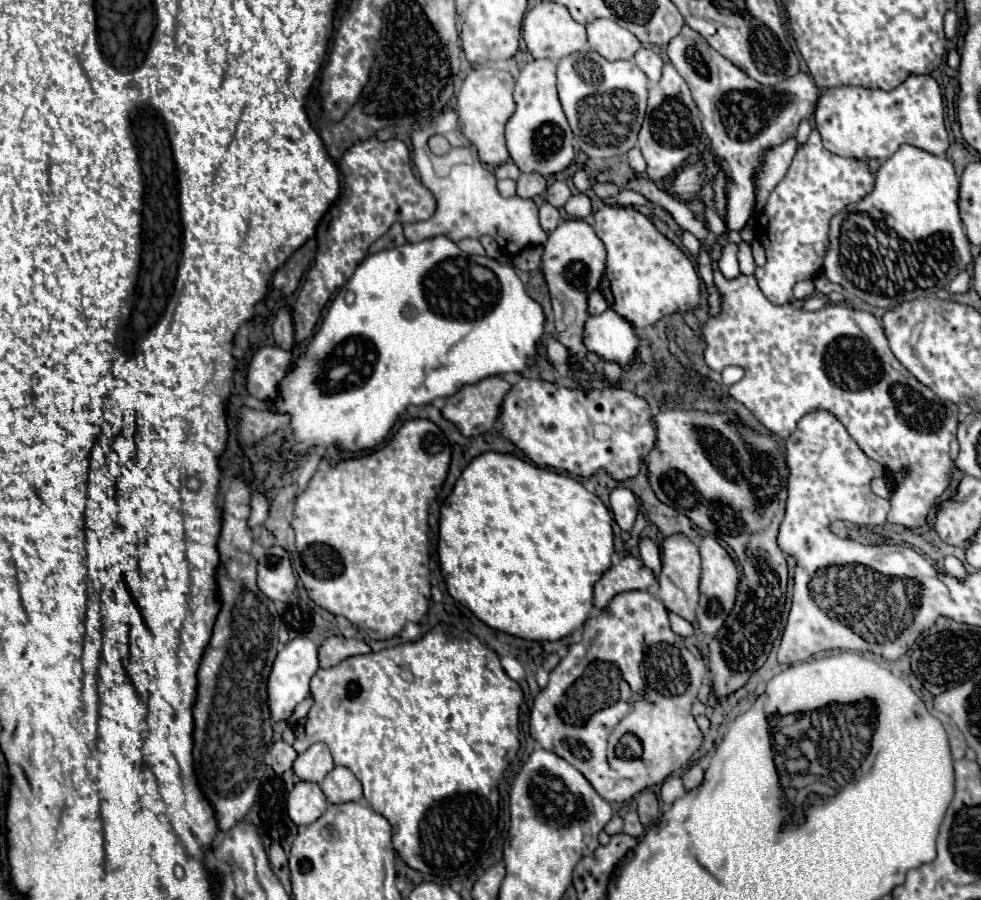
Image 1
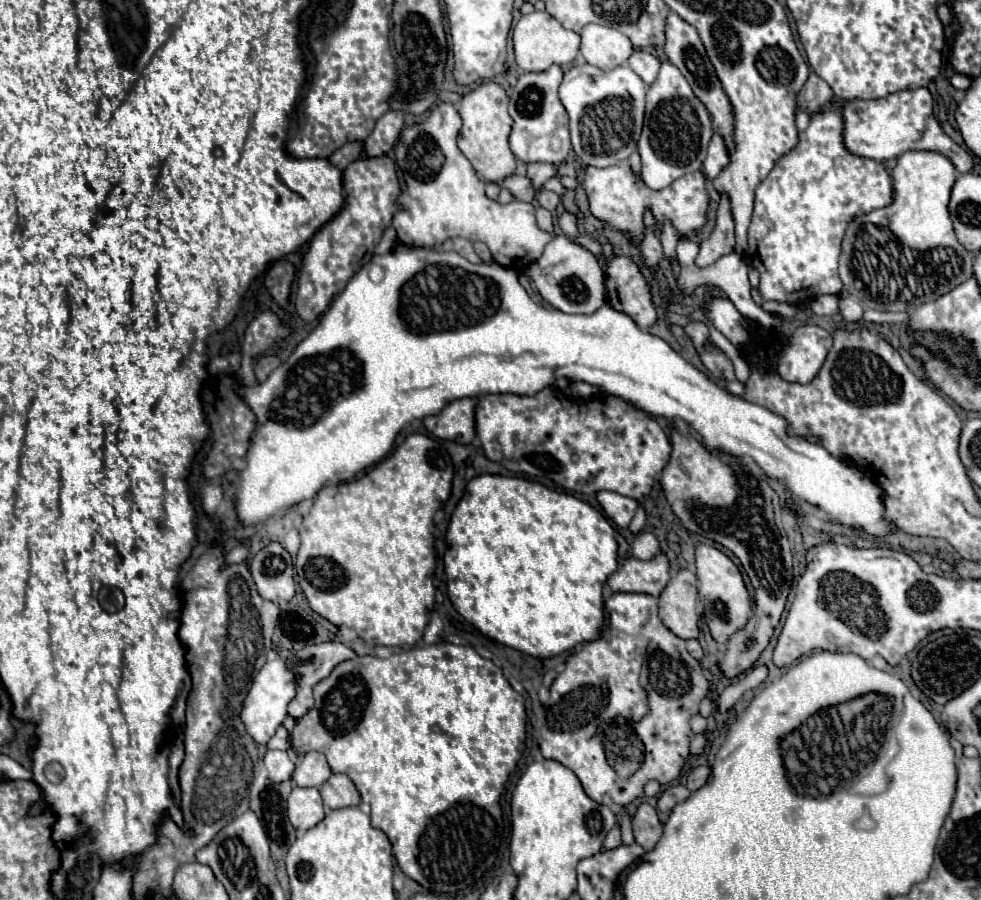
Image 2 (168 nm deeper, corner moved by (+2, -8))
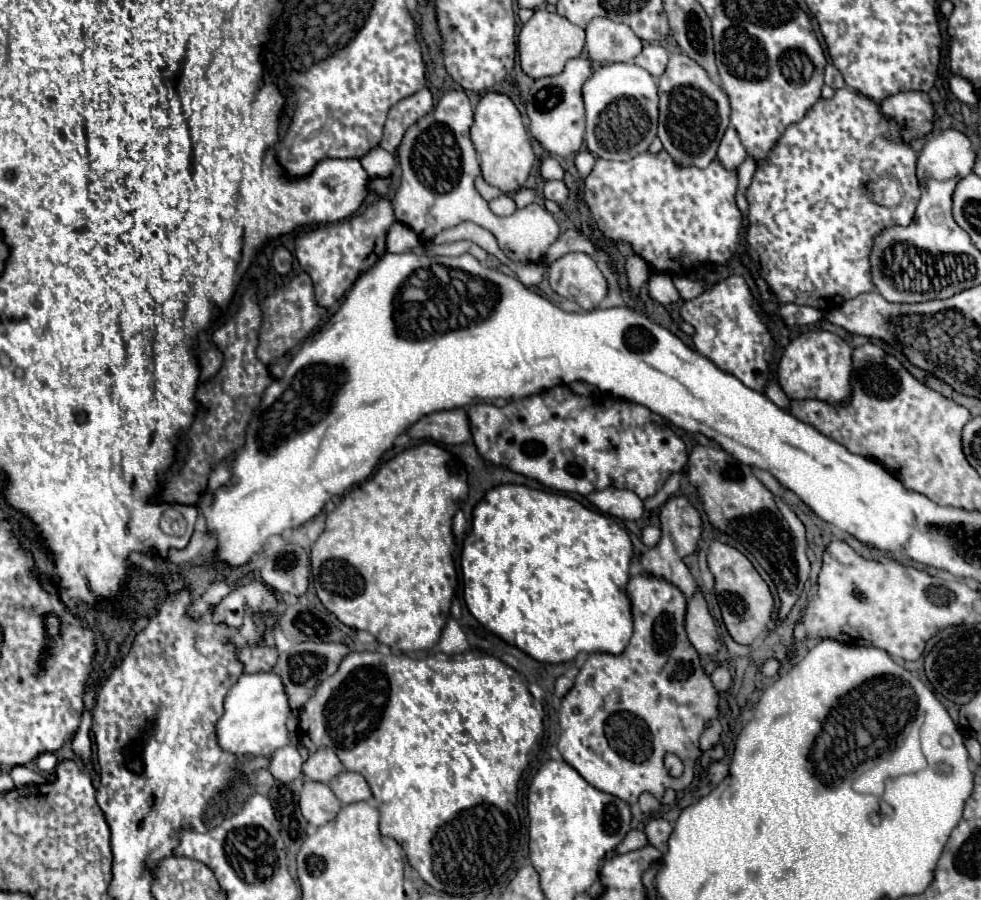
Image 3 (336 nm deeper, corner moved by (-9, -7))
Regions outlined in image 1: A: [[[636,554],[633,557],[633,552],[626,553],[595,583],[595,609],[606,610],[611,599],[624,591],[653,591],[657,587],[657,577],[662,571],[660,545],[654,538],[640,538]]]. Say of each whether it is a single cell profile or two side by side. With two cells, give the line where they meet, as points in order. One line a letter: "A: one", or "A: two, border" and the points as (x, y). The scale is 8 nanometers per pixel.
A: two, border (637, 554), (646, 566), (656, 577)

